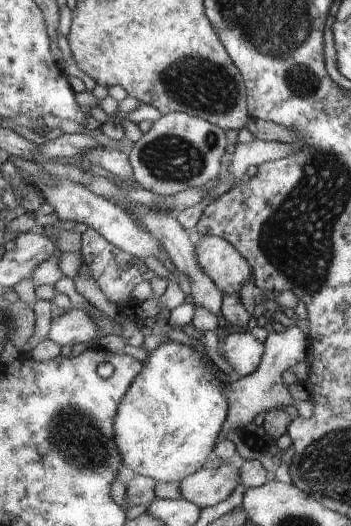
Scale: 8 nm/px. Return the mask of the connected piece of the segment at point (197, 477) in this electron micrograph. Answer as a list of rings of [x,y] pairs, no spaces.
[[[241,460],[224,462],[215,469],[200,469],[182,481],[182,499],[198,506],[214,506],[230,498],[240,480]]]

